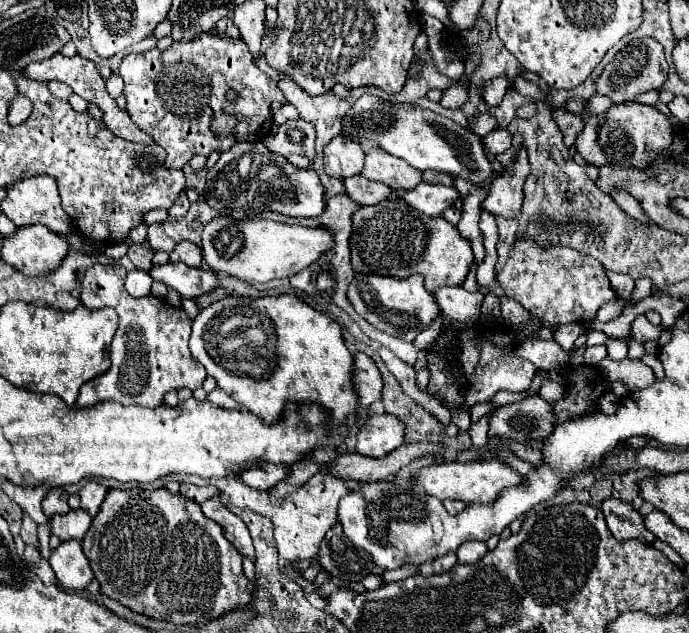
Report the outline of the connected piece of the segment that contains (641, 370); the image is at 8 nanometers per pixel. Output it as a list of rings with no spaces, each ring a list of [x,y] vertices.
[[[604,358],[600,362],[600,370],[614,382],[614,380],[622,380],[632,392],[636,390],[644,390],[646,386],[654,384],[654,372],[652,368],[644,366],[640,360],[622,360],[622,362],[614,362],[610,358]]]

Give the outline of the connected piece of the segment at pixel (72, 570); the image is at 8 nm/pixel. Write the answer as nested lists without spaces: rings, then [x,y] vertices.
[[[78,540],[62,542],[56,550],[52,550],[48,562],[56,572],[58,586],[64,590],[82,592],[94,580],[94,574]]]

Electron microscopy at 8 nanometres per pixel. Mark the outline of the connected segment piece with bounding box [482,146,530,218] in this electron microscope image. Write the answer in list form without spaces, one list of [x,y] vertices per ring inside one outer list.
[[[522,146],[516,152],[514,164],[504,168],[504,172],[498,178],[494,178],[490,194],[482,202],[482,208],[496,216],[506,216],[506,218],[518,216],[524,198],[522,186],[528,174],[530,174],[530,162],[526,158],[526,148]]]

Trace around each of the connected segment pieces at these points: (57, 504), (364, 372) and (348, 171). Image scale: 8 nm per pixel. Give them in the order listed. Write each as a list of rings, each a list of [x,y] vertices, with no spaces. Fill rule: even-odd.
[[[52,488],[46,498],[42,500],[42,510],[48,518],[52,518],[54,514],[68,514],[68,494],[64,488]]]
[[[362,352],[354,356],[354,390],[366,410],[382,400],[382,374],[374,366],[374,360]]]
[[[336,136],[324,148],[324,170],[332,178],[348,178],[360,174],[364,166],[364,150],[356,140]]]

